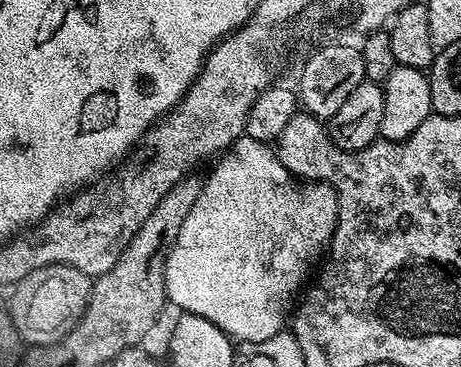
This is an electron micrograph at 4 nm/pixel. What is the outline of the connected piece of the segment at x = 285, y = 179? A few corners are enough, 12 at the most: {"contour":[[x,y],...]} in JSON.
{"contour":[[247,134],[165,263],[181,312],[259,346],[333,239],[337,192]]}

